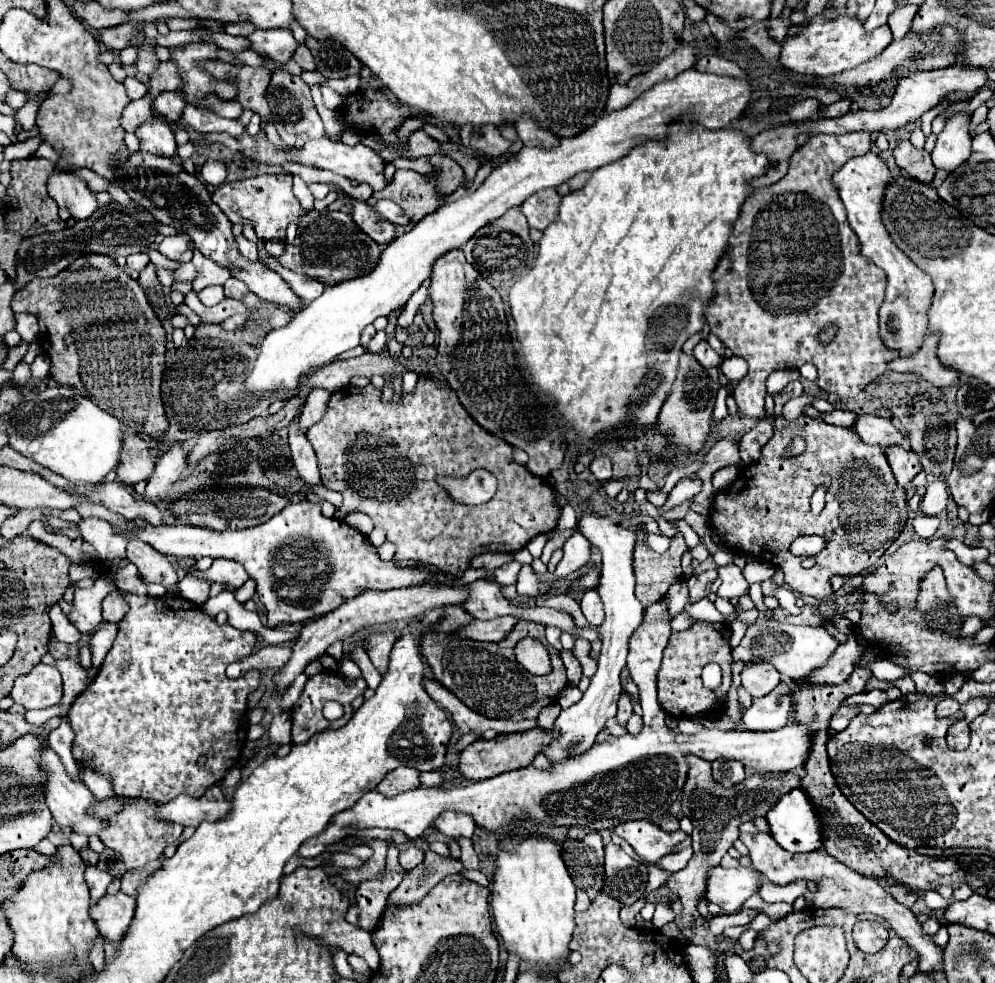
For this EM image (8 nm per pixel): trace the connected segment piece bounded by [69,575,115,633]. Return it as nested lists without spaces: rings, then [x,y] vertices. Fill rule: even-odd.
[[[101,575],[93,587],[87,589],[75,589],[73,601],[71,601],[71,613],[69,621],[81,631],[81,633],[93,633],[97,625],[101,623],[101,603],[107,593],[115,589],[111,577]]]

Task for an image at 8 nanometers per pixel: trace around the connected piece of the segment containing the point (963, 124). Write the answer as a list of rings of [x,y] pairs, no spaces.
[[[953,113],[943,131],[937,135],[935,149],[931,153],[933,165],[945,171],[957,169],[971,155],[971,135],[969,135],[971,115],[969,113]]]

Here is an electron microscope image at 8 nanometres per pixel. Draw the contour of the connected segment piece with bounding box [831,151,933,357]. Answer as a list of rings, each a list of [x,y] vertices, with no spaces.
[[[865,153],[849,159],[839,171],[831,177],[833,185],[839,191],[839,197],[847,209],[847,219],[855,235],[861,243],[861,255],[869,257],[877,267],[887,273],[887,293],[885,301],[879,309],[879,325],[881,339],[887,347],[899,349],[901,357],[915,353],[925,337],[927,329],[927,307],[933,297],[931,277],[925,275],[889,237],[881,223],[881,199],[885,193],[885,185],[891,181],[891,171],[883,163],[883,159],[875,153]]]

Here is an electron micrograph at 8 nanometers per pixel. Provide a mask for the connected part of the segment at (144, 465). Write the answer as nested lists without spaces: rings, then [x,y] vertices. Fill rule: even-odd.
[[[137,433],[125,435],[121,463],[117,467],[117,479],[129,487],[135,487],[137,483],[151,479],[153,471],[155,471],[155,459],[151,457],[149,445]]]

